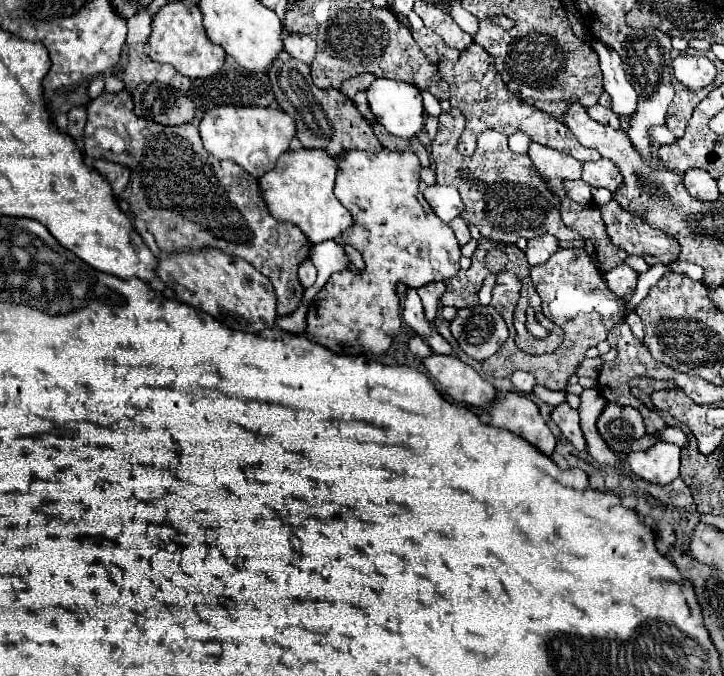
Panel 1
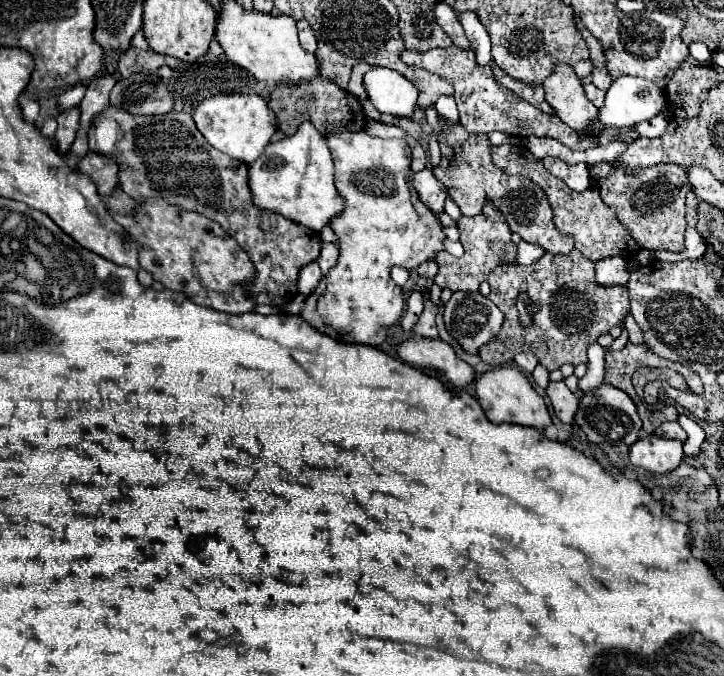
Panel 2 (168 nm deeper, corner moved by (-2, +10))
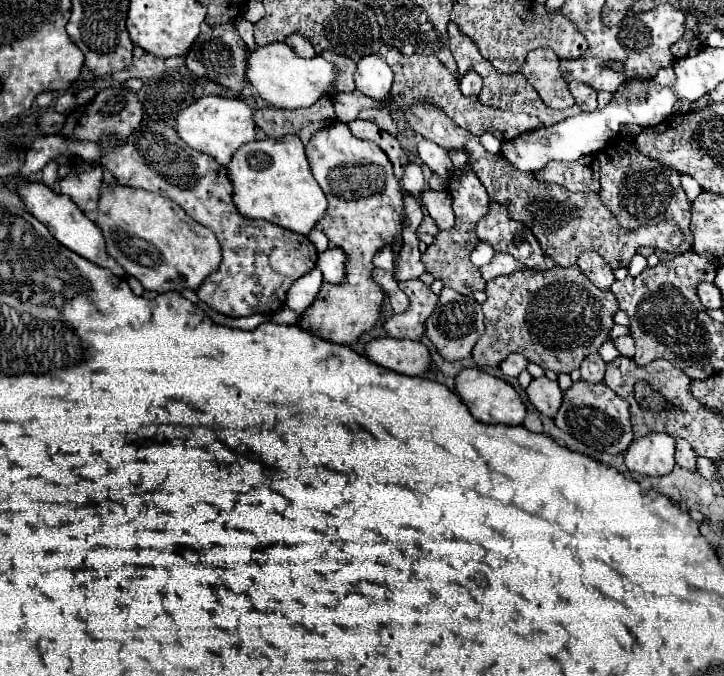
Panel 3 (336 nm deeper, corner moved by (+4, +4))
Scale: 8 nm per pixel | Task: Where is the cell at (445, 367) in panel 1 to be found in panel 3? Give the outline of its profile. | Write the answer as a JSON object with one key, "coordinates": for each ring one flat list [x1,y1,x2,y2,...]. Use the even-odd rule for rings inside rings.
{"coordinates":[[378,338,366,344,366,356,388,370,422,376,430,370,430,350,422,342,414,340,396,340,396,338]]}

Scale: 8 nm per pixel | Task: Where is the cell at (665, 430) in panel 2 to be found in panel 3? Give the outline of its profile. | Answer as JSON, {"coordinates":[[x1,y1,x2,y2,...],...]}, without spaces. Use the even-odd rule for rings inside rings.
{"coordinates":[[676,438,676,464,688,470,696,470,696,454,684,438]]}

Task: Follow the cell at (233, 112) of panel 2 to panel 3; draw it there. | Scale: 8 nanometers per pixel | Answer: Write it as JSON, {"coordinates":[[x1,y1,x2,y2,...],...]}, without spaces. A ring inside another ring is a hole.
{"coordinates":[[204,96,194,104,190,104,186,110,178,114,176,130,178,130,178,136,190,148,210,154,220,164,228,164,240,146,256,140,252,108,244,100,222,98,222,96]]}

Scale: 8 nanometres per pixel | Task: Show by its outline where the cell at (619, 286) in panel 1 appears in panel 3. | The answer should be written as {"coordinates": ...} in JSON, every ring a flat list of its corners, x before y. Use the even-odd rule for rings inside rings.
{"coordinates":[[588,250,578,258,578,266,580,270,590,278,590,282,594,286,598,286,600,290,610,290,610,286,616,282,612,268,604,262,604,258,600,258,600,254]]}

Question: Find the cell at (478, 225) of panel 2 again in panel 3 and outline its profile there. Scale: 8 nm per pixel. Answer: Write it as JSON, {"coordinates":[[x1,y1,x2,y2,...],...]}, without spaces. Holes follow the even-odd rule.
{"coordinates":[[460,174,460,178,450,182,450,194,452,194,452,208,456,214,456,222,452,228,436,234,436,242,428,246,428,250,422,254,422,262,436,280,442,280,446,288,452,288,460,294,472,294,476,290,482,290,482,274,480,270,470,262,470,252,478,246,476,238,476,222,488,214,490,198,476,178,476,174]]}

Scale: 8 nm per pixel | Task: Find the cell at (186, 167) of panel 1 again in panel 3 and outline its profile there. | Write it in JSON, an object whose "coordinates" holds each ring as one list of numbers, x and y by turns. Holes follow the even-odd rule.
{"coordinates":[[146,120,142,128,126,138,126,142,104,138,98,146,102,150,100,164,114,174,120,186,144,188,174,200,190,218,218,236,222,264,218,272,206,278,196,290,198,298,212,310,226,316,274,314,284,306,292,282,316,266,318,252,306,236,266,220,244,218,232,202,232,184,226,166,220,166,208,154,192,150,166,122]]}

